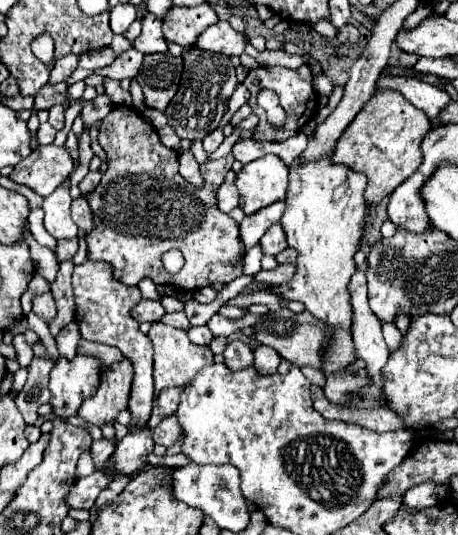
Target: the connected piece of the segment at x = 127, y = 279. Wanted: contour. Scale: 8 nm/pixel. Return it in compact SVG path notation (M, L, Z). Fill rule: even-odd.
M112 106L110 114L100 122L100 146L108 154L108 170L104 172L100 184L92 194L88 194L88 204L94 212L94 230L86 234L88 242L88 258L90 260L104 260L114 266L114 278L124 284L138 284L142 278L152 278L156 284L166 284L176 290L194 292L204 286L212 286L216 282L228 284L236 276L242 276L242 258L244 246L240 242L240 228L238 222L232 220L230 214L224 214L218 208L216 192L224 182L226 172L234 164L234 156L228 154L218 160L210 160L202 164L204 184L202 188L192 186L188 180L180 176L180 162L178 152L164 146L156 134L156 130L138 114L132 106ZM178 248L186 260L184 268L178 274L168 274L162 266L162 254Z

